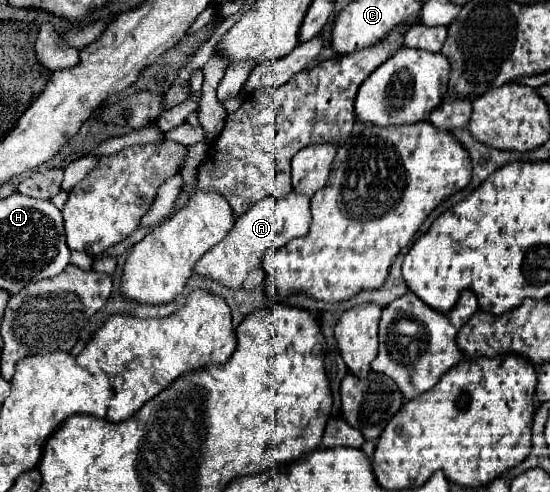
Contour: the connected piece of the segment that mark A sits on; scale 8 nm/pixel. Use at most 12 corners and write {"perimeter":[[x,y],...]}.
{"perimeter":[[265,197],[195,273],[239,289],[267,253],[311,225],[311,197]]}

